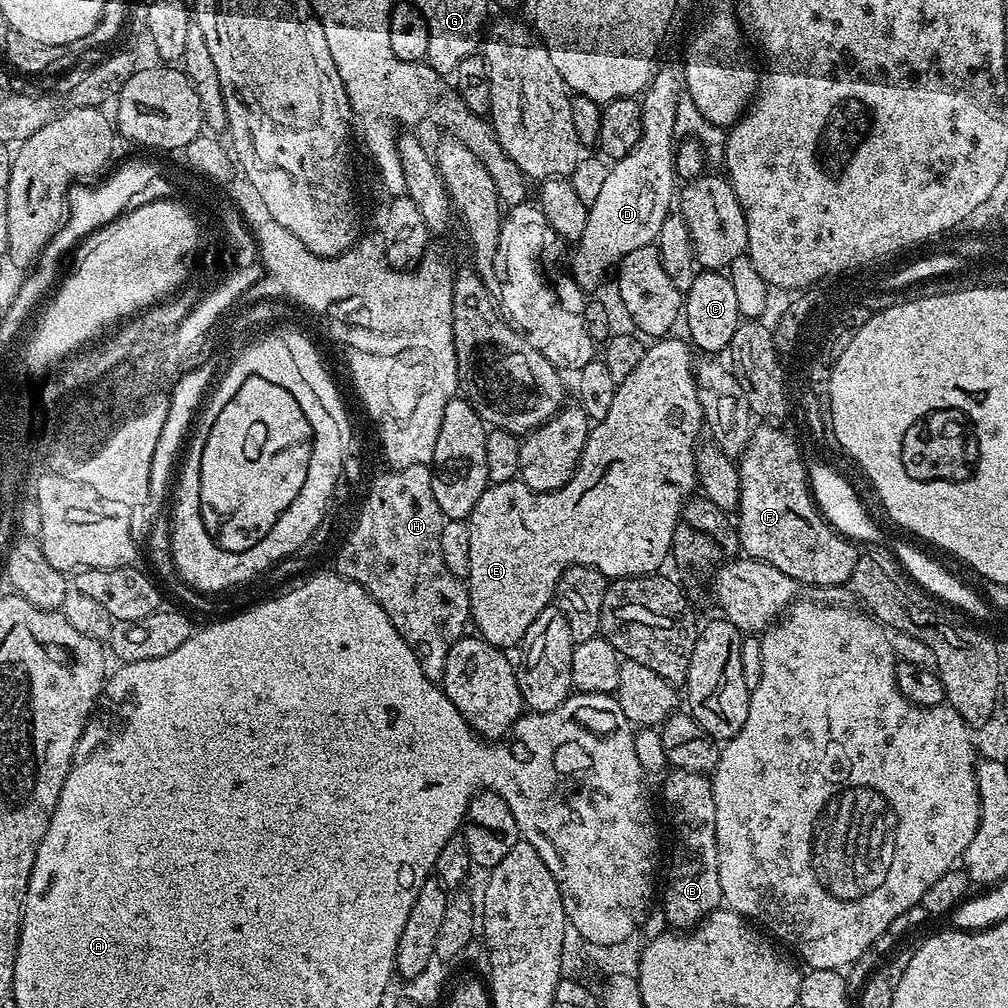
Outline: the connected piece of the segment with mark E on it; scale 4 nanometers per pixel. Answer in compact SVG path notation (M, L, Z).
M660 338L649 343L645 347L638 366L635 366L624 381L617 383L614 403L610 406L610 414L606 414L606 418L595 421L594 427L589 431L586 446L582 450L580 464L570 478L570 482L566 482L566 486L562 486L556 492L535 492L530 486L526 486L523 480L517 478L501 484L489 484L487 490L482 494L482 498L478 498L471 516L467 519L470 530L470 570L466 577L466 583L472 607L470 620L474 628L476 624L475 631L478 635L494 645L495 648L509 650L508 648L514 647L515 644L517 647L523 641L534 622L534 618L538 618L538 614L542 614L544 607L553 603L558 578L572 564L584 564L609 578L623 578L626 576L650 576L659 573L663 569L660 567L663 566L664 559L669 559L676 527L682 523L680 511L684 508L684 499L692 491L695 493L698 488L696 449L698 441L701 439L701 437L699 438L700 432L702 434L702 429L705 427L702 406L699 404L699 390L696 386L694 359L692 360L693 349L687 339L672 339Z

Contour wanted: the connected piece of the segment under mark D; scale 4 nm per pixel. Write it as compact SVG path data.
M663 63L653 73L641 99L642 137L638 146L626 157L611 163L598 197L589 205L586 229L575 241L575 250L568 260L569 273L581 291L596 289L610 268L617 267L626 254L655 243L662 224L671 215L670 206L673 207L678 184L674 167L677 102L684 91L681 63Z

